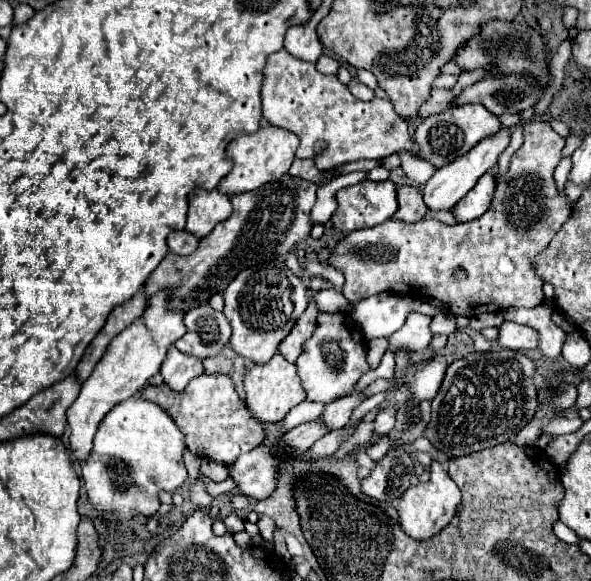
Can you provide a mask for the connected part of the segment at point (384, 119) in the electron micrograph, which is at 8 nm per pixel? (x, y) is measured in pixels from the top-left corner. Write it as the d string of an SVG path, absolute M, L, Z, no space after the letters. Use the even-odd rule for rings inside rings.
M286 50L268 56L264 68L262 114L270 124L294 132L300 138L296 158L312 158L320 170L332 170L344 162L362 158L382 160L394 152L414 150L408 124L394 112L390 100L358 100L338 76L322 74L316 64L298 60ZM316 142L324 142L326 148L316 152Z

